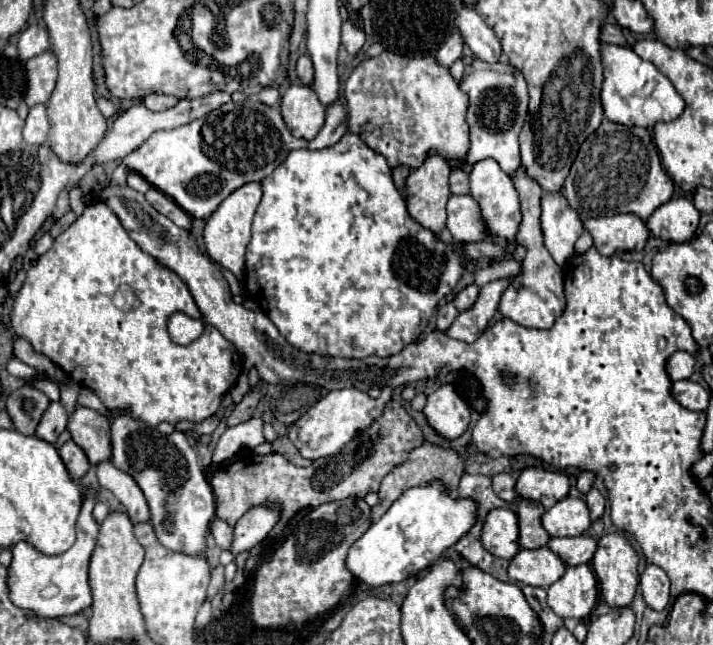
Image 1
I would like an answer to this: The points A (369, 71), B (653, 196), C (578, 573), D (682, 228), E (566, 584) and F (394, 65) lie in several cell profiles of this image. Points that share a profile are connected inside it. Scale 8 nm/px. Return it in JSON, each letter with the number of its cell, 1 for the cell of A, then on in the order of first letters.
{"A":1,"B":2,"C":3,"D":4,"E":3,"F":1}

